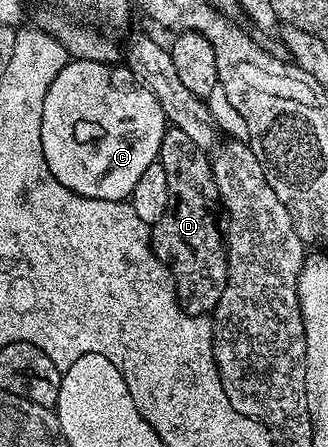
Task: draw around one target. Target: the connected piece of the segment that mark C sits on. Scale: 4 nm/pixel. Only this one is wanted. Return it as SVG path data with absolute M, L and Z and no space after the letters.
M70 60L54 76L54 84L50 84L42 104L42 152L50 172L78 196L119 202L131 199L142 172L160 156L160 139L154 134L152 138L152 121L158 118L157 110L154 92L141 84L127 65Z

